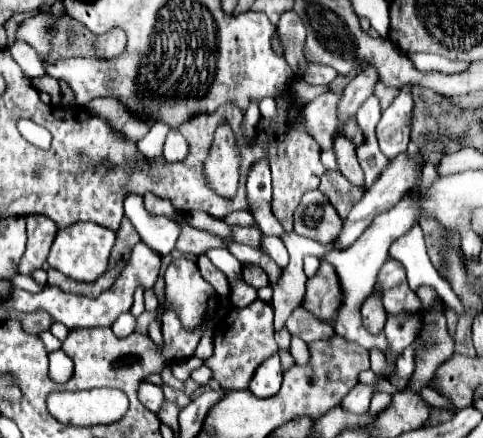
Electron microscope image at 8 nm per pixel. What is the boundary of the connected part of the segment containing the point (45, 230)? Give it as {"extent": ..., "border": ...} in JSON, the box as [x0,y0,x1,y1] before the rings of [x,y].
{"extent":[19,215,57,275],"border":[[[27,215],[27,251],[19,263],[19,271],[29,275],[33,269],[39,269],[49,253],[49,247],[55,239],[57,225],[45,215]]]}

